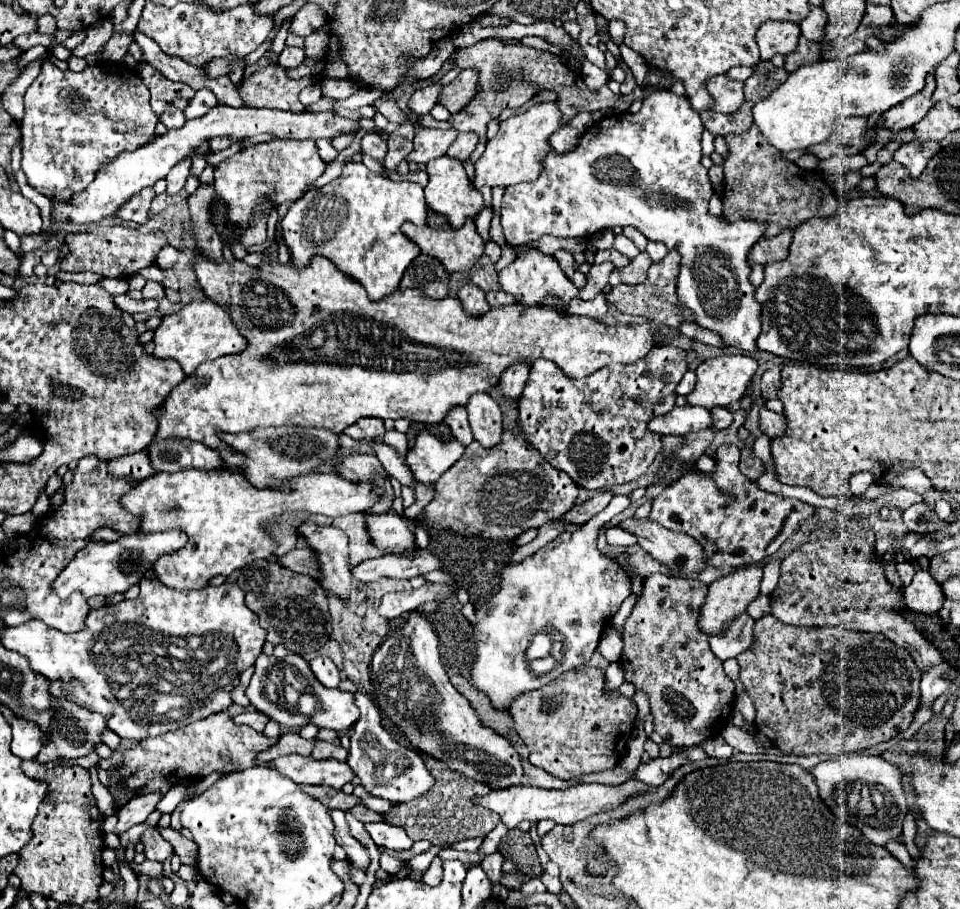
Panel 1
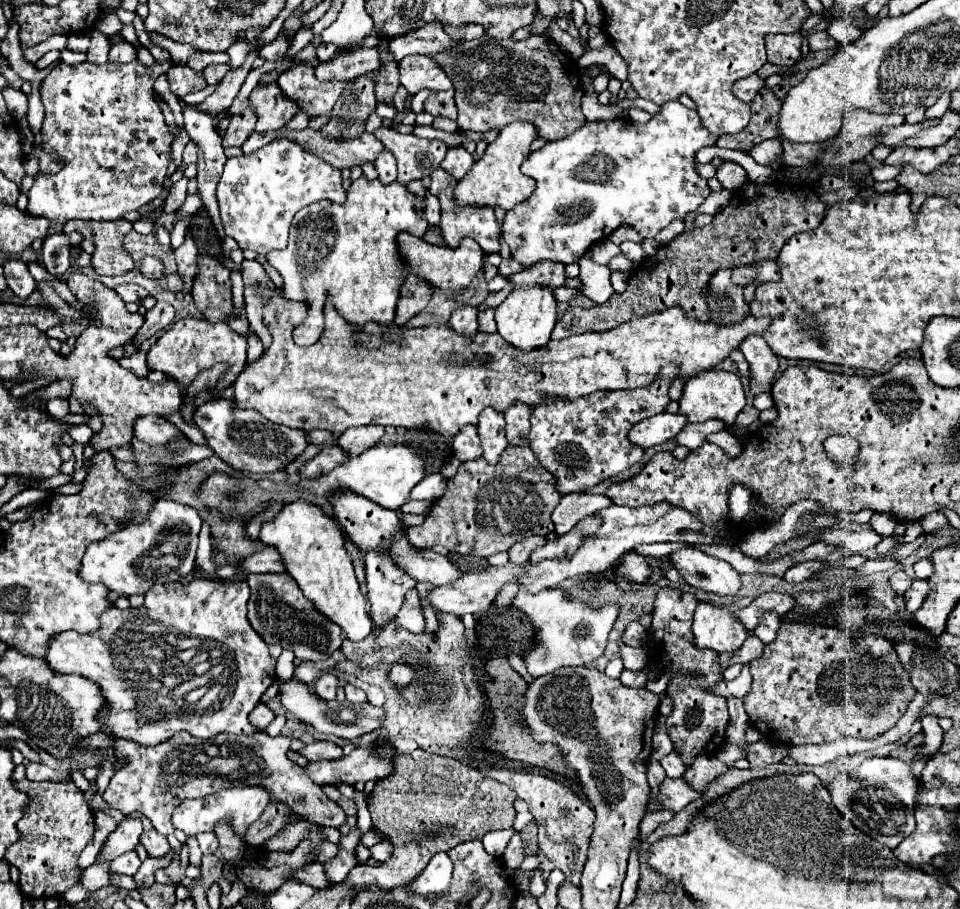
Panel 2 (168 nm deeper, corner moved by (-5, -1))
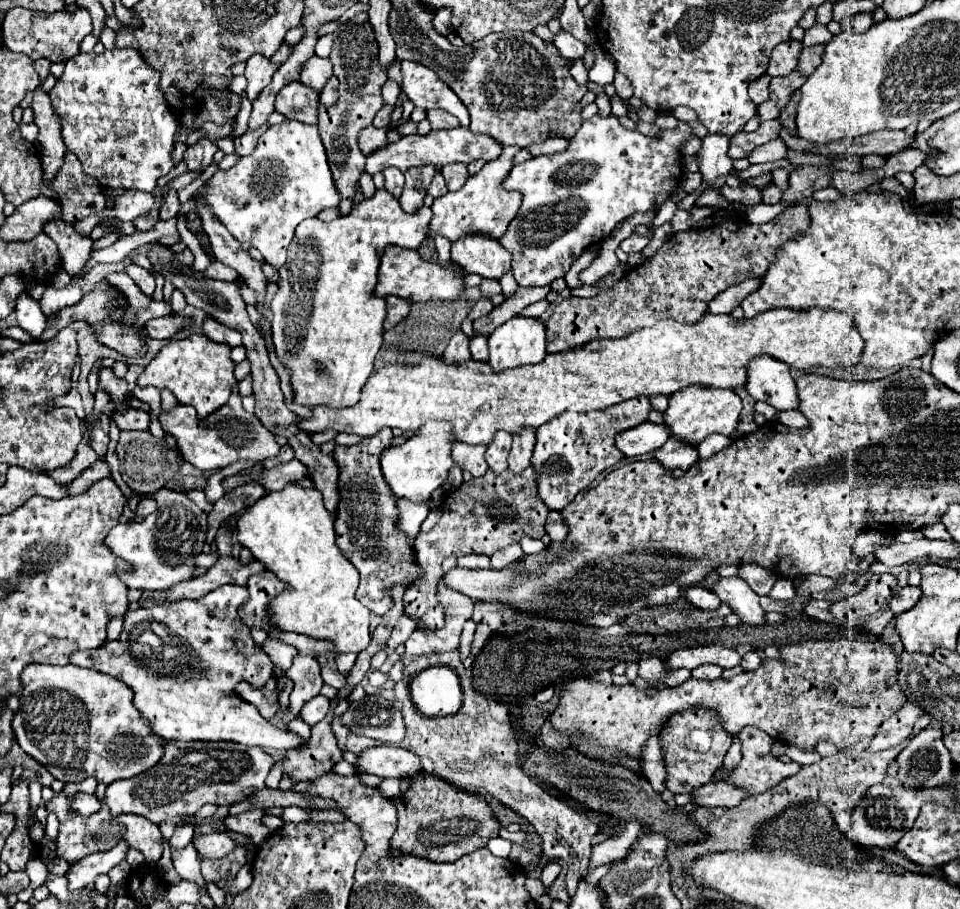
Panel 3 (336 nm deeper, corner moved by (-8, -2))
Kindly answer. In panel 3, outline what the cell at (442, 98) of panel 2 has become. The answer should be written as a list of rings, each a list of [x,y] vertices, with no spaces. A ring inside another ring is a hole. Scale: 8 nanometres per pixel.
[[[430,109],[430,111],[426,111],[426,115],[428,115],[432,129],[454,129],[454,127],[458,127],[458,119],[454,119],[448,111]]]

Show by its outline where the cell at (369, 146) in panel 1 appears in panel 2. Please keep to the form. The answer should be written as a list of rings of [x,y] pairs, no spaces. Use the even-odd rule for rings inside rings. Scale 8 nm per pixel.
[[[387,150],[375,160],[375,168],[377,168],[379,180],[383,184],[391,184],[397,180],[397,164],[395,164],[395,158]]]

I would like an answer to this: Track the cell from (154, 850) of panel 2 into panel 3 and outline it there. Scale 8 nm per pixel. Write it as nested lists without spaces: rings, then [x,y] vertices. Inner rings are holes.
[[[64,793],[56,795],[50,803],[46,803],[46,809],[54,811],[60,819],[60,833],[58,833],[58,839],[56,839],[56,853],[58,853],[58,857],[66,859],[68,863],[74,863],[74,861],[78,861],[78,859],[82,859],[90,853],[96,853],[96,851],[106,851],[122,839],[126,839],[130,843],[130,847],[144,853],[148,867],[156,867],[160,857],[162,857],[162,849],[164,849],[162,833],[160,833],[158,825],[150,823],[146,817],[140,817],[140,815],[114,817],[114,815],[110,815],[110,811],[106,807],[102,807],[98,813],[94,813],[90,817],[84,817],[80,813],[70,813],[72,807],[70,807],[70,801],[66,799]]]

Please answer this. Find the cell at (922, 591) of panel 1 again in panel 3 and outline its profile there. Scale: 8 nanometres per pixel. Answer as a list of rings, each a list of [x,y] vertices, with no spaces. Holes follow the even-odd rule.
[[[908,585],[908,587],[900,589],[898,593],[894,593],[894,597],[892,597],[892,601],[890,601],[890,609],[898,615],[898,613],[902,613],[902,611],[912,609],[912,607],[918,603],[920,597],[922,597],[922,589]]]

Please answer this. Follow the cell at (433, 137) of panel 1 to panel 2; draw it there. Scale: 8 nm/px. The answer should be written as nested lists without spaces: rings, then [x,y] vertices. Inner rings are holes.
[[[379,126],[373,136],[381,140],[383,146],[397,158],[397,180],[401,184],[429,176],[435,168],[439,168],[449,150],[441,140],[423,140],[413,134],[399,134],[393,128],[385,126]]]

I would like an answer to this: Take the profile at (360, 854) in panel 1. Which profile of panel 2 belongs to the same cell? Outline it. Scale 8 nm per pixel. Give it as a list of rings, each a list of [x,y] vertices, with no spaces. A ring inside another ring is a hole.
[[[177,732],[169,742],[157,746],[143,746],[131,740],[117,740],[119,758],[129,758],[127,766],[119,766],[111,784],[103,792],[103,800],[119,810],[121,814],[141,812],[145,814],[153,828],[169,836],[173,810],[187,798],[203,798],[231,786],[261,786],[271,794],[275,802],[287,802],[295,812],[307,820],[317,822],[319,826],[339,828],[345,822],[345,812],[329,800],[319,786],[315,786],[305,770],[293,764],[287,758],[291,738],[285,736],[267,736],[259,732],[255,736],[229,736],[217,734],[213,740],[197,740],[189,732]]]

